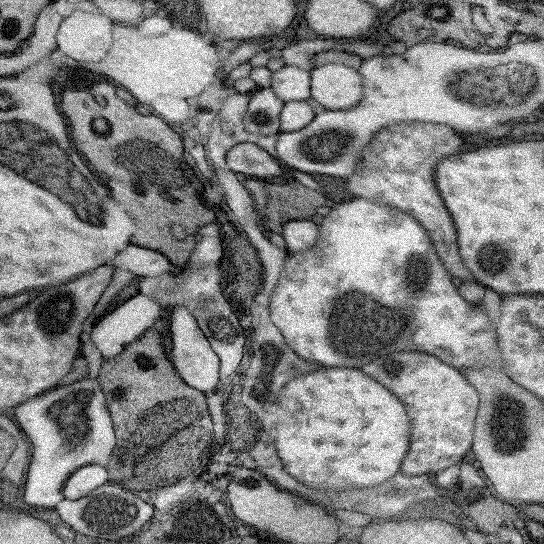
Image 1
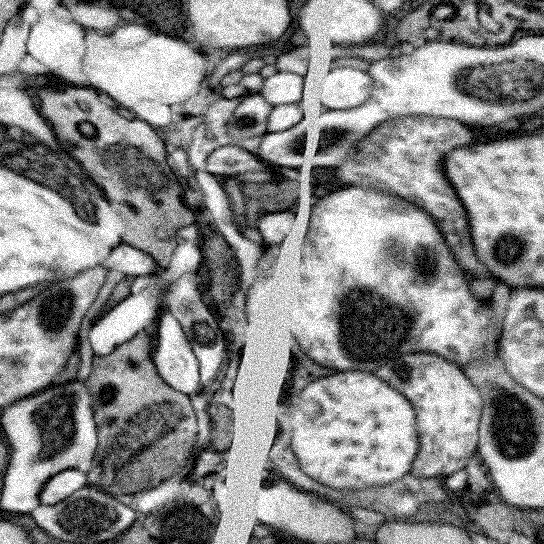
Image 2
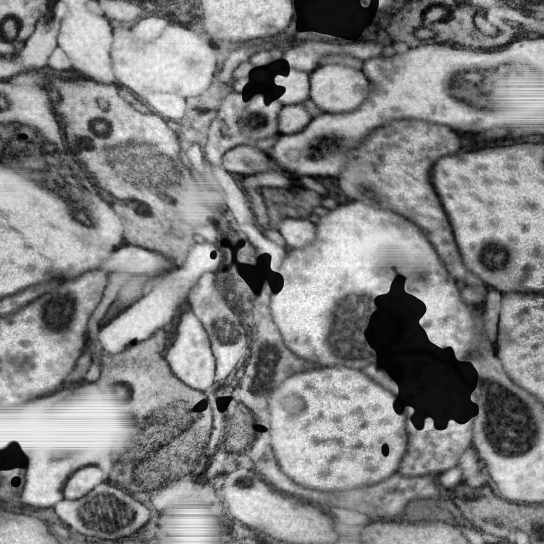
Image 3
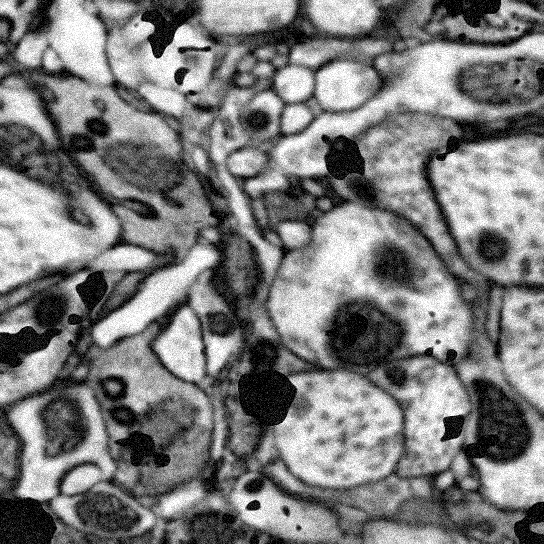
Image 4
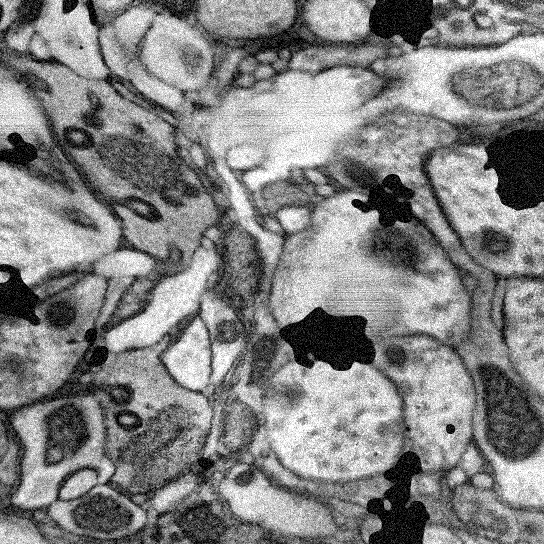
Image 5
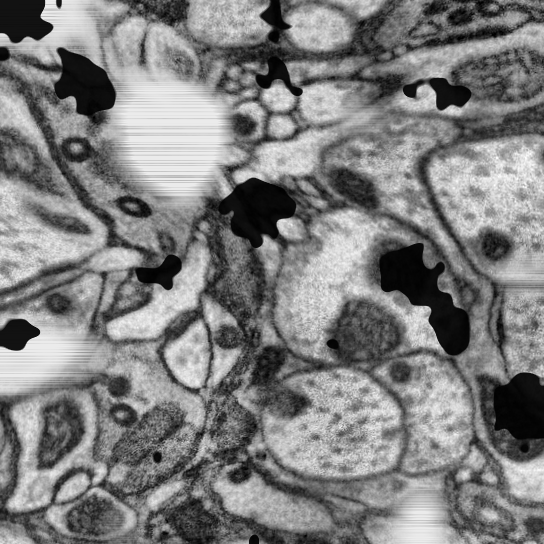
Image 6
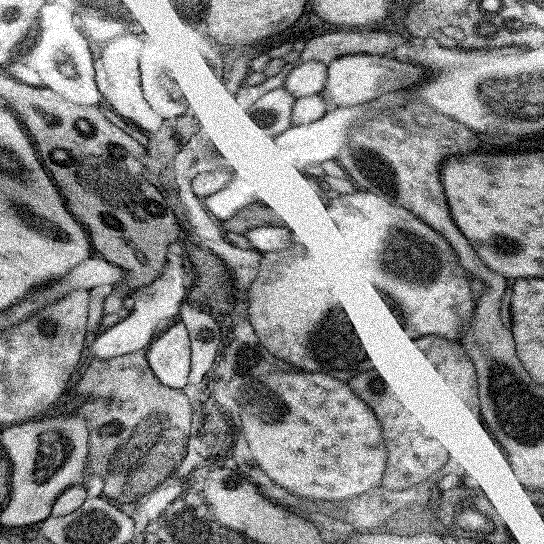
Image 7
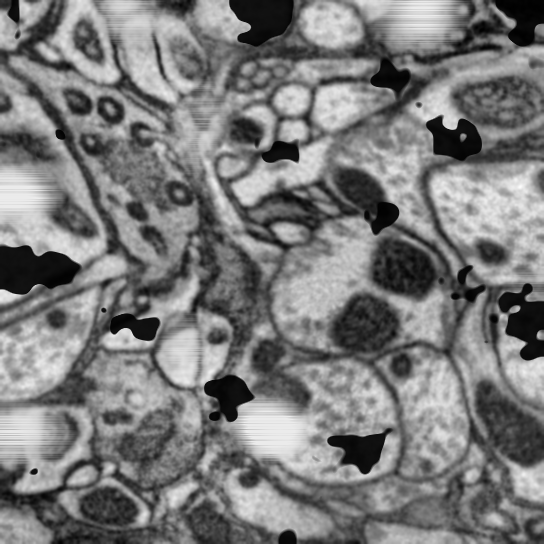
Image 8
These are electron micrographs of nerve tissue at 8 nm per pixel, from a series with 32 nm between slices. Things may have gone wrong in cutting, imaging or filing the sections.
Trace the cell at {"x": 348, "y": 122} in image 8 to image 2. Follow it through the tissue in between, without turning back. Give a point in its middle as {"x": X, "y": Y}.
{"x": 341, "y": 88}

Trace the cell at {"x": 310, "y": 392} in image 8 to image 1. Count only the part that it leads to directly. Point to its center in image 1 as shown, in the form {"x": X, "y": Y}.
{"x": 340, "y": 430}

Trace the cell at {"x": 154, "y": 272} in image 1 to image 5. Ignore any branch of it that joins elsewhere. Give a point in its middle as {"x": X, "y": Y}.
{"x": 125, "y": 263}

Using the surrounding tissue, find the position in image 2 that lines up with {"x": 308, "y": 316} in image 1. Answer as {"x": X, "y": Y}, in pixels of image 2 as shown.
{"x": 318, "y": 319}

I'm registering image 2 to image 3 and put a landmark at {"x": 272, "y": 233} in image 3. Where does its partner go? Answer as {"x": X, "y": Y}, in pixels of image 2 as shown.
{"x": 248, "y": 230}

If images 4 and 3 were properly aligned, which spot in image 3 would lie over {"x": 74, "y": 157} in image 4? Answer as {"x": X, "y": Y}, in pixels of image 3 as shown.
{"x": 75, "y": 158}

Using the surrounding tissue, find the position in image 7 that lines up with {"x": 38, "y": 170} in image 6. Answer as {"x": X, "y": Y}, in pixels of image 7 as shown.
{"x": 23, "y": 172}

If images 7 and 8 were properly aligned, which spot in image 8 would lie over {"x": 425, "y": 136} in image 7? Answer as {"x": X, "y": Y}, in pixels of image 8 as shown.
{"x": 408, "y": 152}

